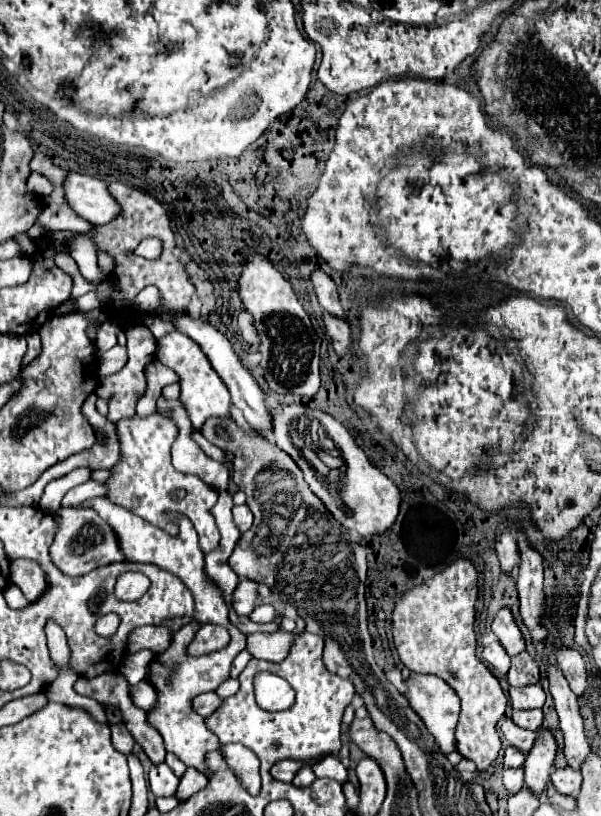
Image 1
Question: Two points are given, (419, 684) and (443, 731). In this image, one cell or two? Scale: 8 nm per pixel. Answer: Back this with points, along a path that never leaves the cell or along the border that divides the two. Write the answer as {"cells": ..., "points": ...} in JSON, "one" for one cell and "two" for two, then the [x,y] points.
{"cells":"one","points":[[437,696]]}

